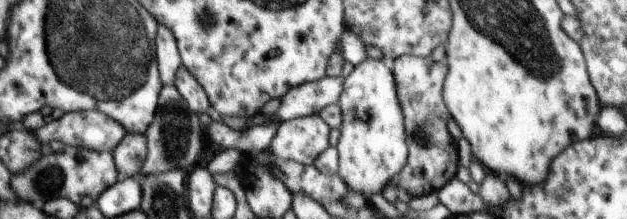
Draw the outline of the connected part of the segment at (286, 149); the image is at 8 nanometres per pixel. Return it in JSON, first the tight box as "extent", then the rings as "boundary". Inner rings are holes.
{"extent":[268,113,330,165],"boundary":[[[318,113],[282,121],[268,149],[277,159],[313,165],[330,146],[330,129]]]}

